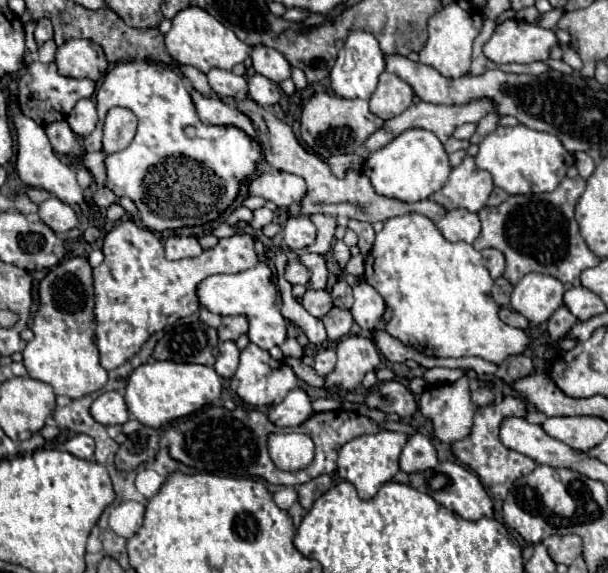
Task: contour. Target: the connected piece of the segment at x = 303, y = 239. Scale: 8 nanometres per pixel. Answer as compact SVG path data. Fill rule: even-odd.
M309 216L289 218L285 224L285 230L283 230L285 244L295 252L315 244L315 234L317 234L317 230L315 230L315 224L311 222Z

